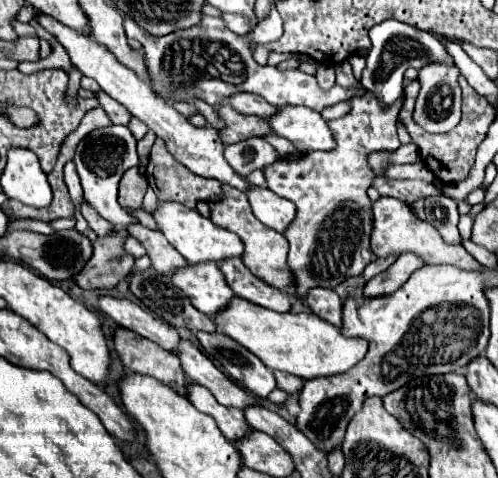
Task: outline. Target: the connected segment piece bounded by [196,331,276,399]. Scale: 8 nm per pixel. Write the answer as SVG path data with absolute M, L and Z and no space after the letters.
M214 331L214 333L196 333L200 345L210 357L222 365L230 379L238 385L248 389L256 397L268 397L270 391L276 387L272 369L268 369L256 355L252 355L246 347L230 339L228 335Z

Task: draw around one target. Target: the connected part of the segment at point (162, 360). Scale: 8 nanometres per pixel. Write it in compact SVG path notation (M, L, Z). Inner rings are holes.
M122 327L116 329L114 343L124 367L140 375L154 377L184 397L188 395L188 377L184 377L180 359L176 355Z

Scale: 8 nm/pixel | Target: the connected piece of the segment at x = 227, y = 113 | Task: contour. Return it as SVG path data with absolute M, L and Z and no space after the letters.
M228 103L218 107L218 115L220 115L220 119L226 121L226 129L220 131L220 137L226 145L240 143L250 137L266 137L268 133L272 133L272 129L268 127L268 123L264 119L260 119L256 115L242 115L242 113L234 111Z

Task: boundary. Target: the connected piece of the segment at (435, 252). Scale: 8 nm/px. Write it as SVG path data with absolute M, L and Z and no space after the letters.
M380 197L372 204L373 231L371 233L371 250L376 257L386 257L386 255L402 255L402 253L416 253L420 255L428 265L456 265L460 269L480 269L482 265L472 259L470 253L462 245L448 245L440 239L440 233L430 225L418 219L410 207L398 199L392 197Z

